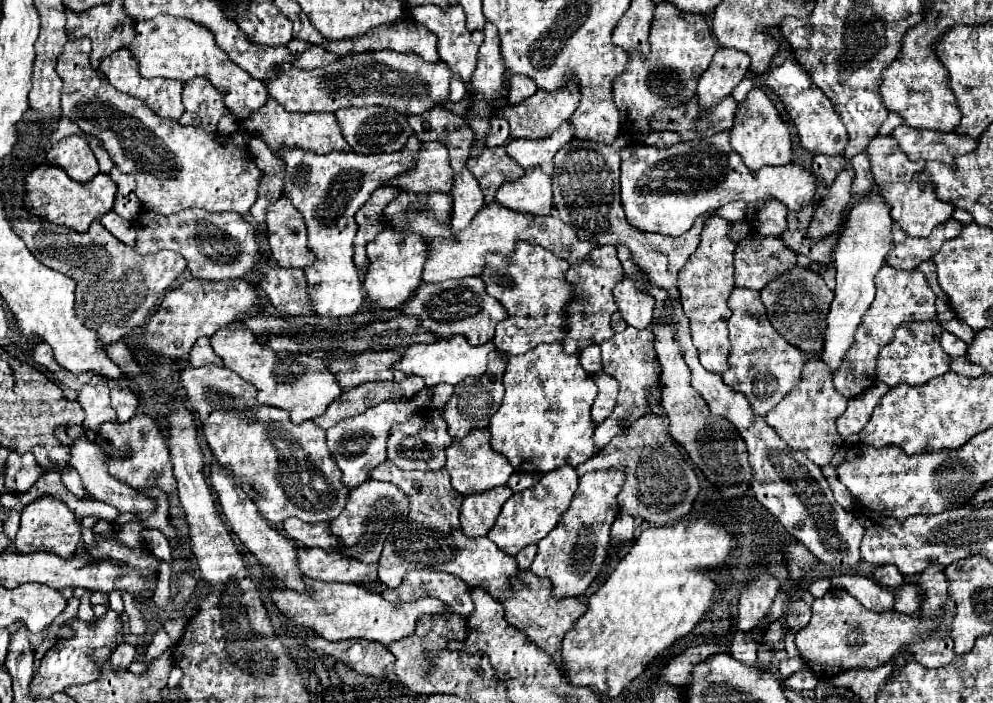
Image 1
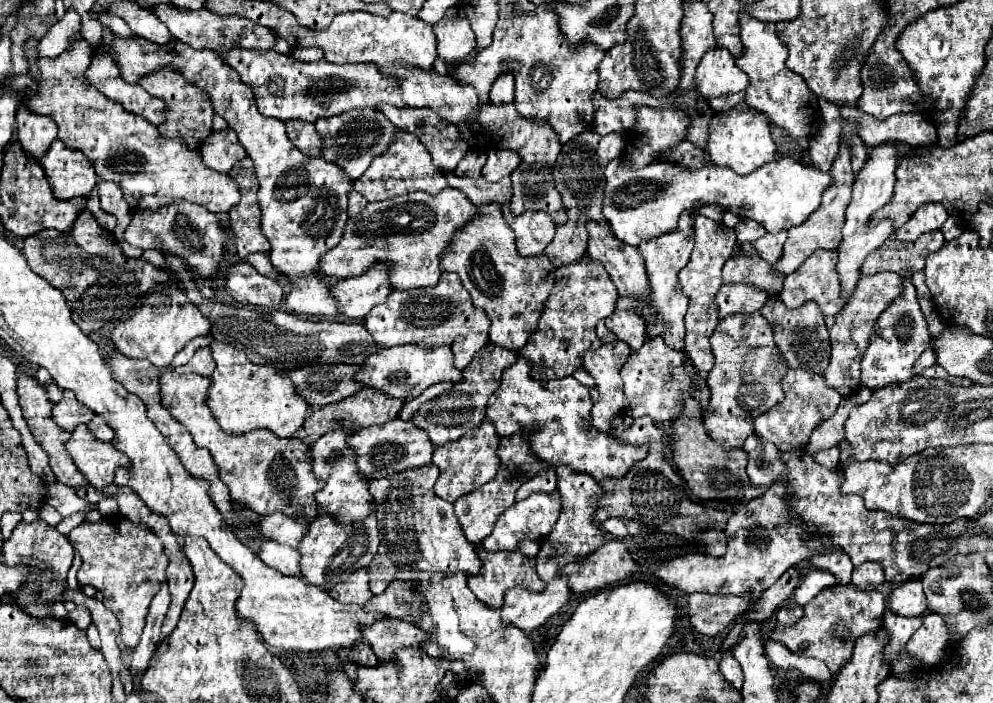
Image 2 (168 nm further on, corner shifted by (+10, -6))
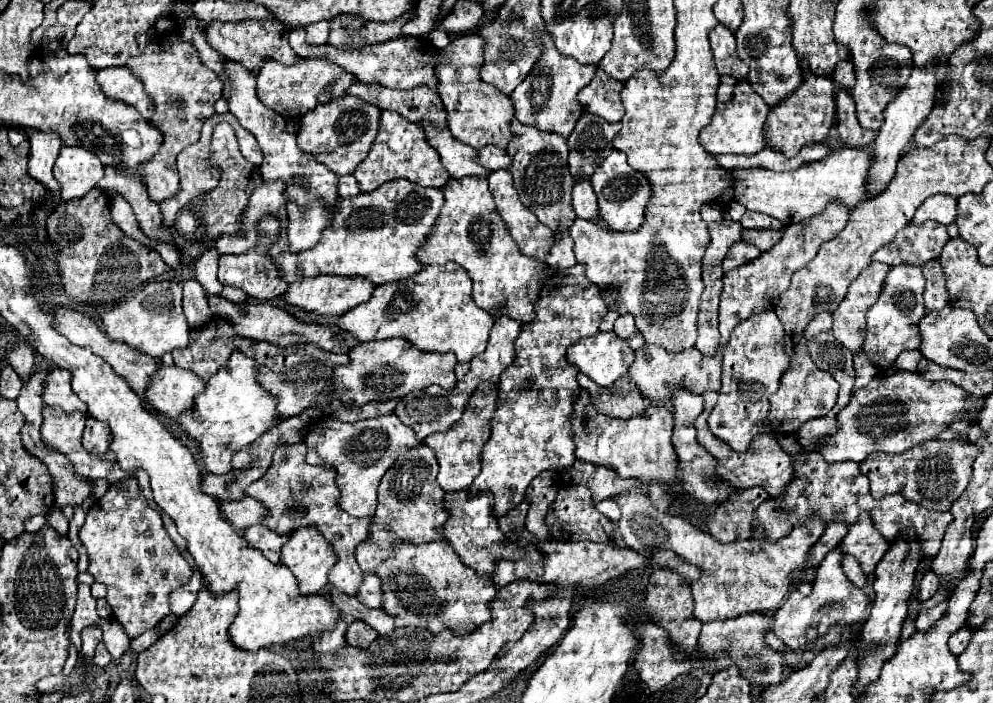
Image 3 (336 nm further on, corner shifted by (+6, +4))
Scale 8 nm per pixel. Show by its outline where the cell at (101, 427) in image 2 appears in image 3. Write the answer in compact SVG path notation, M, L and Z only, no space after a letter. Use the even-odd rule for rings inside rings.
M87 417L87 425L85 425L85 433L83 433L85 449L95 455L105 455L109 451L109 441L111 441L109 425L105 425L105 421Z

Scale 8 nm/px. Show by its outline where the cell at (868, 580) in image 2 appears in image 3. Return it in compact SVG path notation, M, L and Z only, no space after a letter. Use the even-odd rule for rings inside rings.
M863 515L861 521L857 521L857 525L853 525L841 541L841 551L853 555L865 575L871 575L875 571L877 563L889 551L889 547L889 541L885 541L885 537L873 527L867 515Z

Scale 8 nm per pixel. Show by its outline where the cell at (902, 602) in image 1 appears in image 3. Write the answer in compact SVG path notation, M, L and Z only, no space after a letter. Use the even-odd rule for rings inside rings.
M927 571L919 583L917 601L927 601L931 595L935 595L937 589L939 589L939 577L933 571Z

